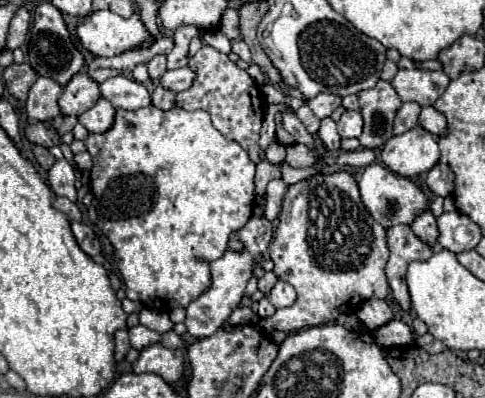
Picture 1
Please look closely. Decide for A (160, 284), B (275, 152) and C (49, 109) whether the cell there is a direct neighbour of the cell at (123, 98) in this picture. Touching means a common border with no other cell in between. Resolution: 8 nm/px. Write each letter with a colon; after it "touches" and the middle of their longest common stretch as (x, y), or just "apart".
A: touches (132, 109)
B: apart
C: apart

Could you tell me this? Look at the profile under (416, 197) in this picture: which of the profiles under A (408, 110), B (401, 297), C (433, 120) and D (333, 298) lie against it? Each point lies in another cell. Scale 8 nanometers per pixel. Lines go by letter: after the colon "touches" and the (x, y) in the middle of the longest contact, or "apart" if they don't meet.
A: apart
B: touches (397, 224)
C: apart
D: touches (367, 208)

